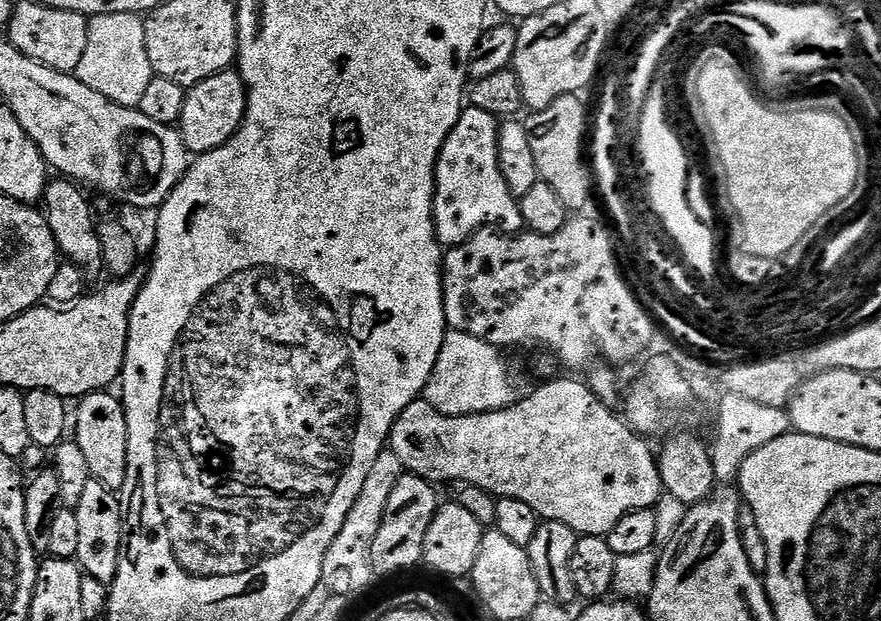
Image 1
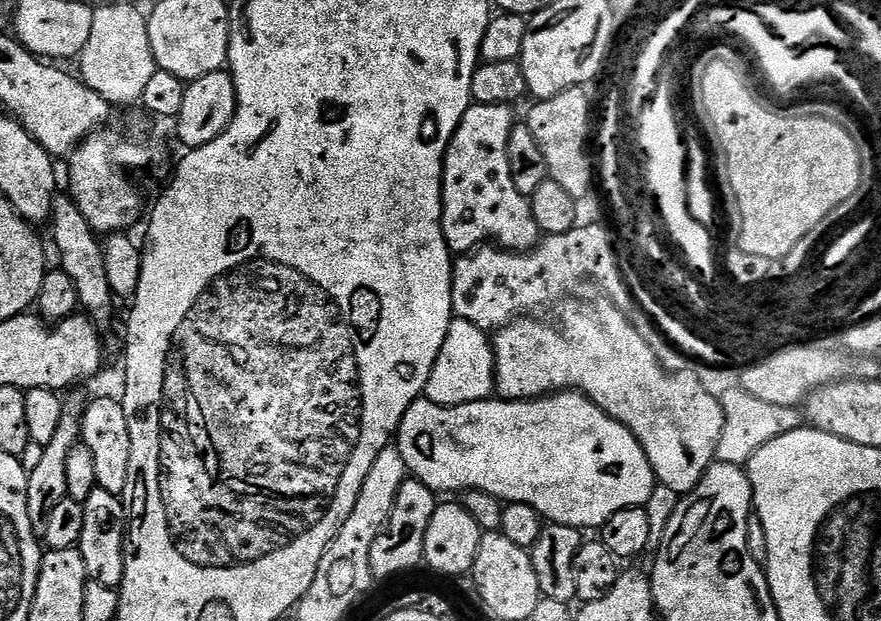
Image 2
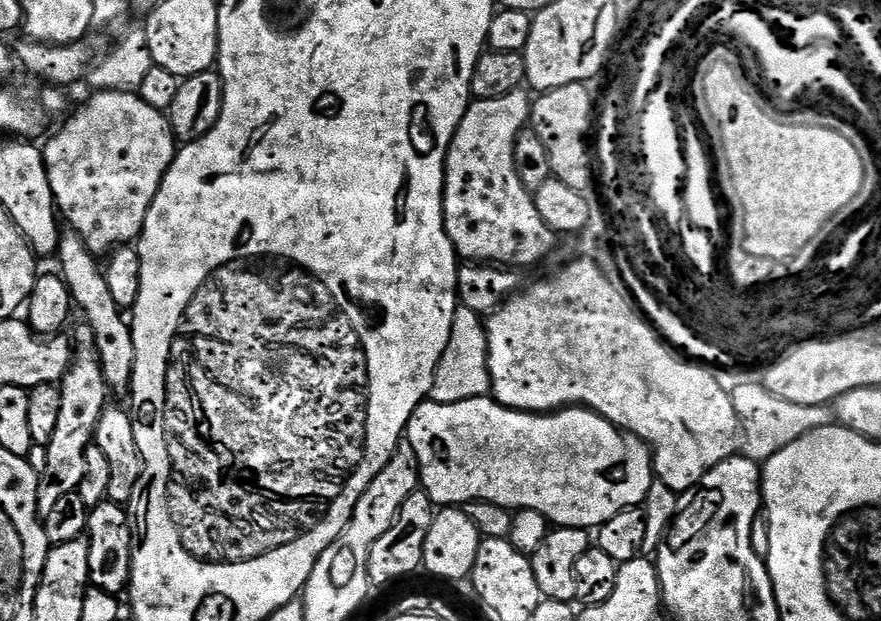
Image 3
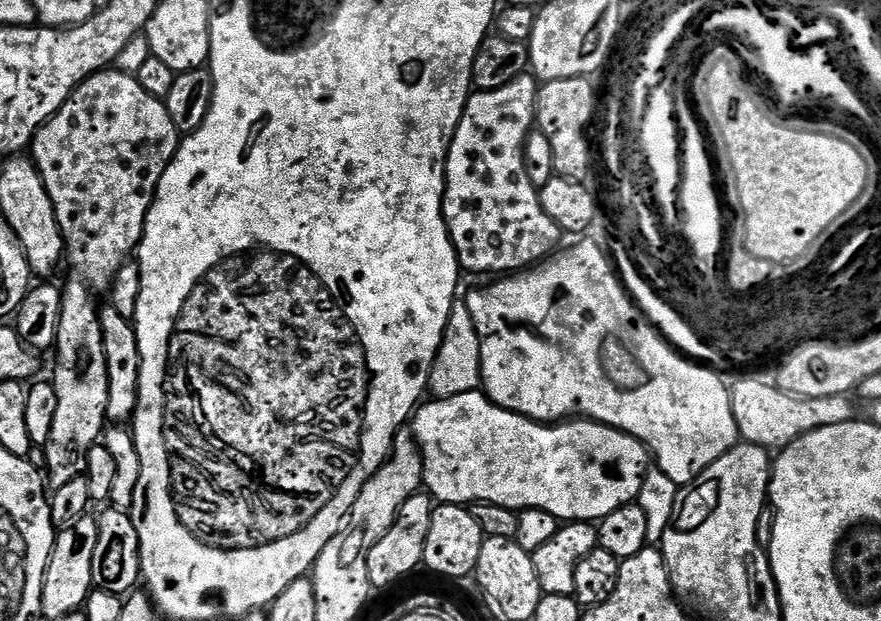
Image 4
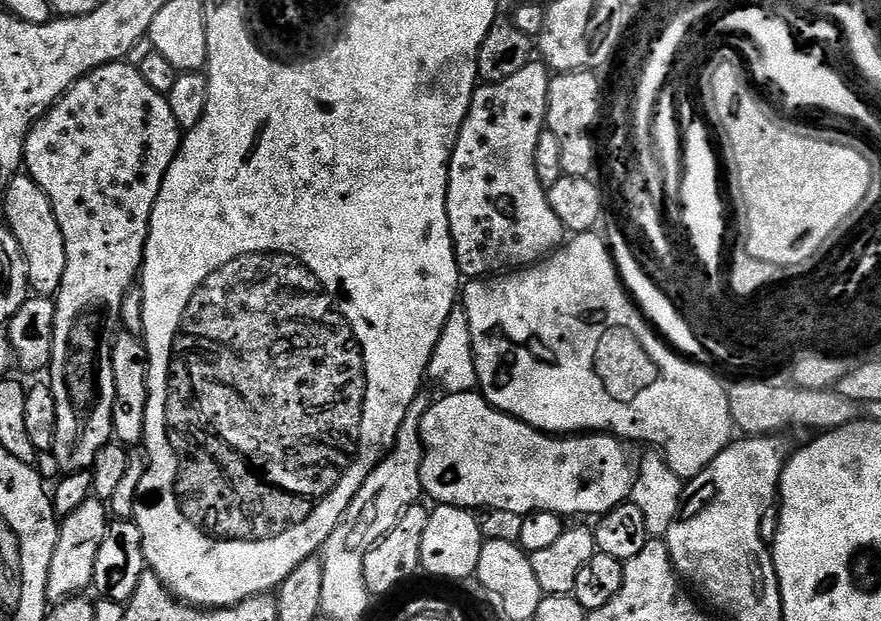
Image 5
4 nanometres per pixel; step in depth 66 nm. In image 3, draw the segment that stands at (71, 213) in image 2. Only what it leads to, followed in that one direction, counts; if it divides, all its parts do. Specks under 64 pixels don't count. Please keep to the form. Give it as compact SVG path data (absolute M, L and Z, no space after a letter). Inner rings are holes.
M71 230L65 231L60 237L60 260L59 275L62 277L68 289L72 292L72 299L78 312L90 326L94 334L96 349L100 355L100 365L104 379L113 393L127 393L132 384L134 374L134 338L132 337L132 325L126 319L125 313L114 302L110 294L110 286L106 286L104 268L97 257L88 249L86 242L78 233Z

